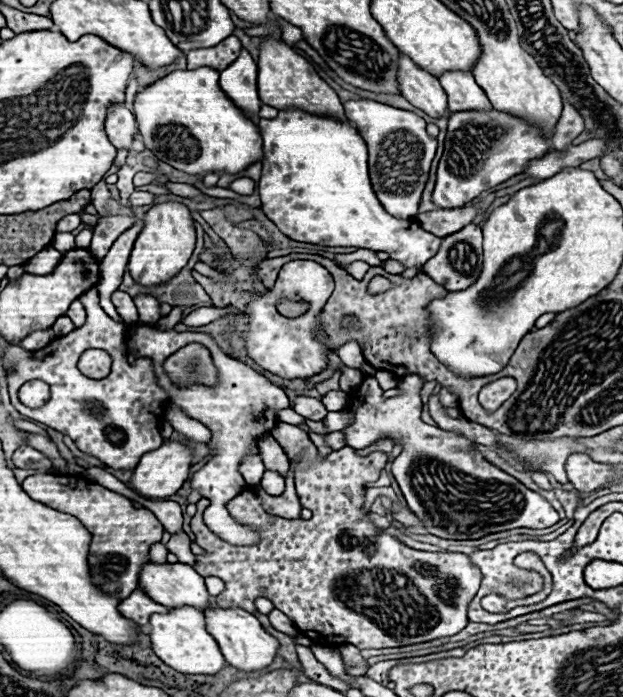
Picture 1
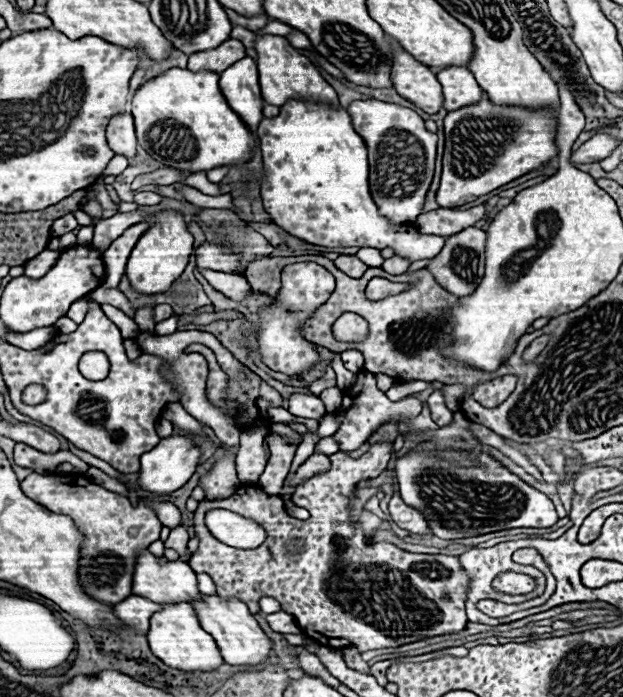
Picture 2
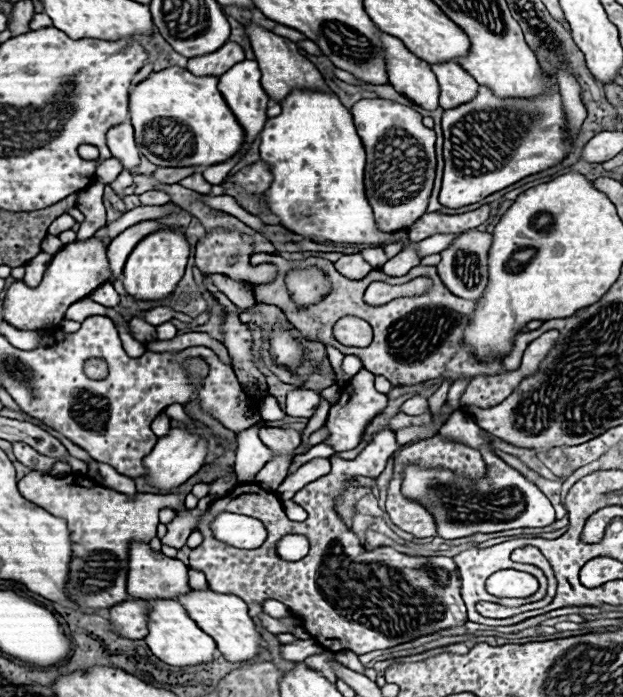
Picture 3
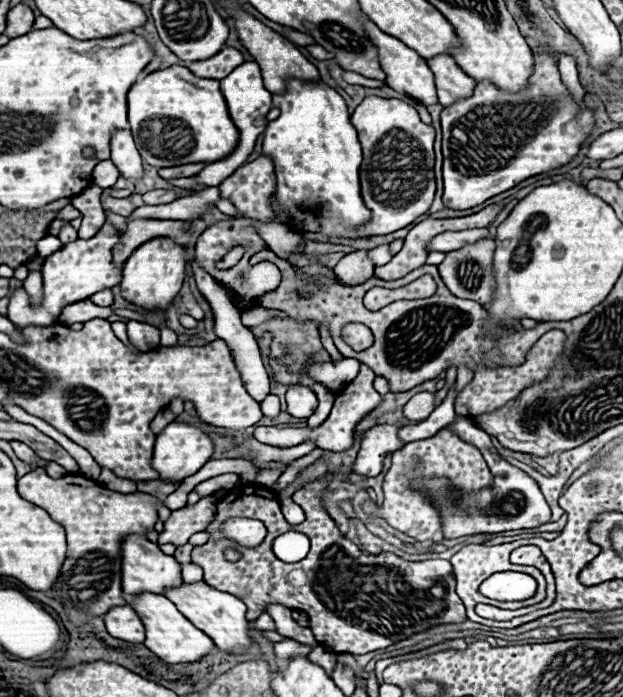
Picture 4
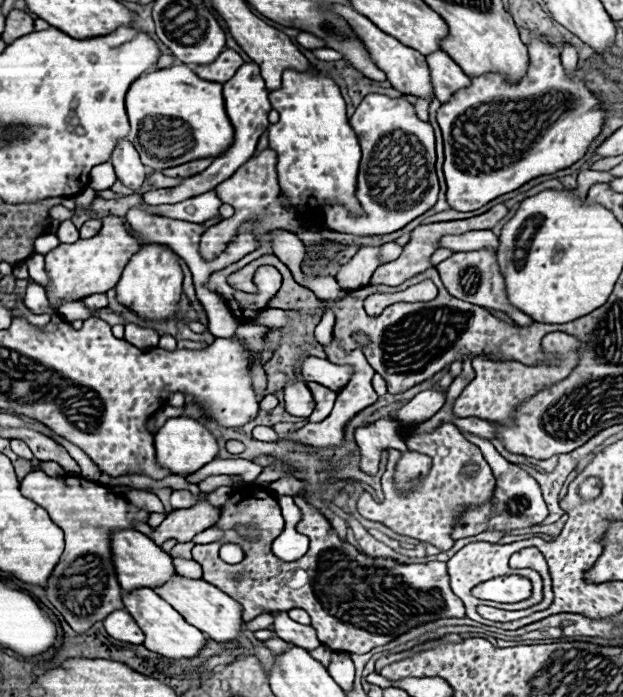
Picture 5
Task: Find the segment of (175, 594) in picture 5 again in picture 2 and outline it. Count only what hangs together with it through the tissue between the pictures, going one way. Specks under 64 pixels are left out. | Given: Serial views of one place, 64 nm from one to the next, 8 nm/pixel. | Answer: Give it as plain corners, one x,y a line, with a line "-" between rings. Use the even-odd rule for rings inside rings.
218,594
214,596
202,596
200,600
190,602
194,612
198,614
198,620
202,628
218,642
218,648
222,652
224,662
240,666
240,664
260,664
268,658
268,652
272,650
272,642
268,636
262,632
254,616
248,612
248,606
236,598
220,598

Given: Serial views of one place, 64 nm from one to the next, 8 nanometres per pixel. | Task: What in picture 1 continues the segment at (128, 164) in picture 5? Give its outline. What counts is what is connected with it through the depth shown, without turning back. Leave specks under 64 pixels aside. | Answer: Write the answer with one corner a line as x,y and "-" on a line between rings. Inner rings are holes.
122,104
120,106
112,106
110,114
106,116
106,134
110,138
110,142
120,150
132,148
134,142
134,130
136,130
136,122
130,110
126,110

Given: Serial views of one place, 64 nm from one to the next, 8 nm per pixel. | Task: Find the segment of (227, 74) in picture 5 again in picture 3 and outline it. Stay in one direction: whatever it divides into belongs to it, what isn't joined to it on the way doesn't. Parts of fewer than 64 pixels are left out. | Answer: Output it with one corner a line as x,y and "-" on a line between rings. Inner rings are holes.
226,42
220,50
212,54
190,58
188,70
196,76
220,76
242,60
244,60
244,50
234,42

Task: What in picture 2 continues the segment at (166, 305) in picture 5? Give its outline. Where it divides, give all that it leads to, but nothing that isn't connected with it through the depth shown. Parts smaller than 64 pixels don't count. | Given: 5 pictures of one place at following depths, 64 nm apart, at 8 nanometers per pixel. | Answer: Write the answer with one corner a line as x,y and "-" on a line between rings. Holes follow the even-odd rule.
162,210
154,214
150,222
152,226
148,228
148,232
142,234
138,244
134,246
128,258
128,266
126,266
126,276
130,280
130,286
136,292
146,294
146,296
166,292
184,272
188,258
192,254
192,248
194,248
194,238
188,232
182,214
172,212
172,210

